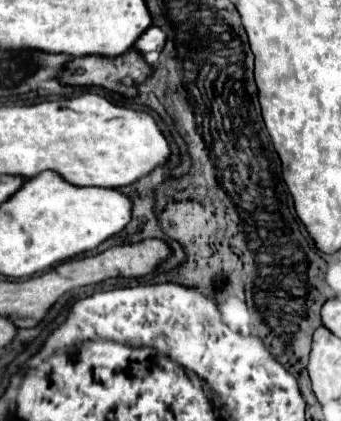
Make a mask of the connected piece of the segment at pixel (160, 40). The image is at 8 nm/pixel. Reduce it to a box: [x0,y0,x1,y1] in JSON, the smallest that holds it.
[137,26,165,54]

